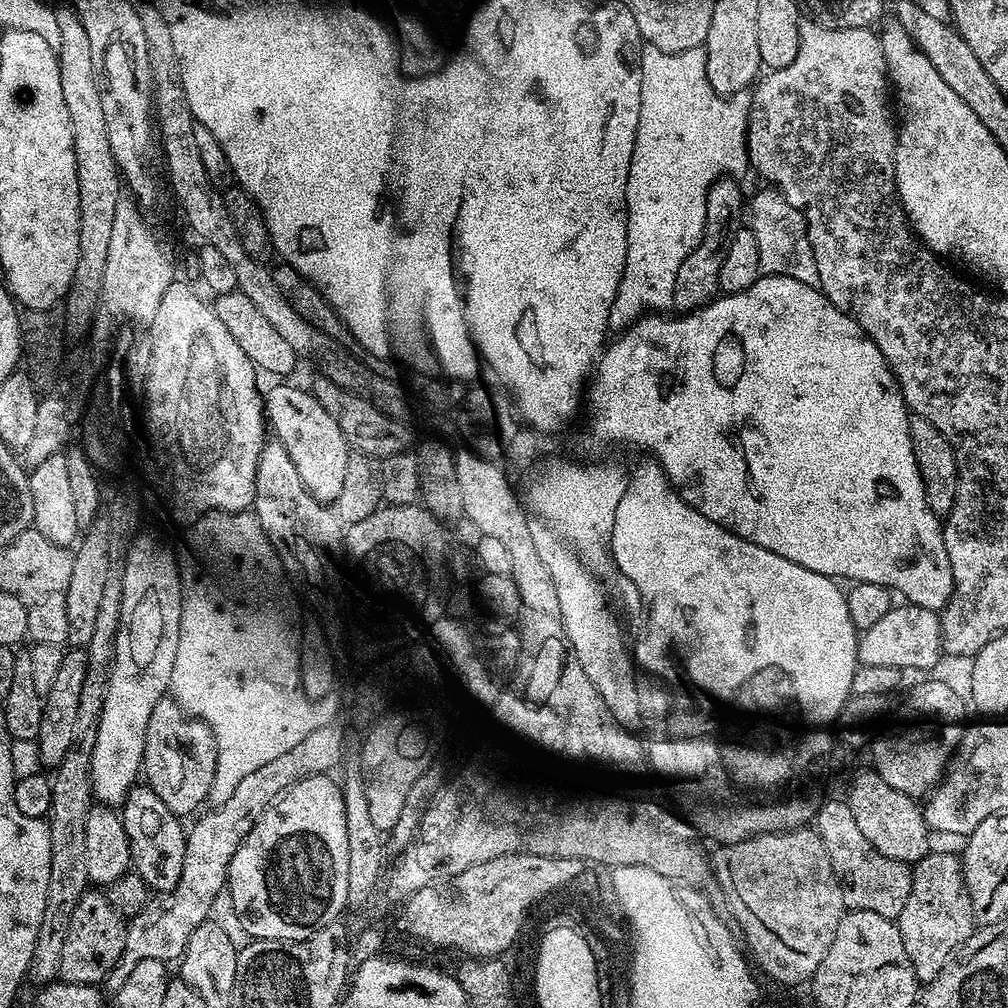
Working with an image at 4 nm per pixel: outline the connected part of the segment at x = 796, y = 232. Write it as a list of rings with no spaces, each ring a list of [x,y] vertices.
[[[772,190],[772,193],[763,196],[762,216],[754,217],[750,227],[757,239],[760,271],[763,275],[786,276],[812,287],[819,285],[820,275],[813,247],[810,246],[805,216],[783,193]]]

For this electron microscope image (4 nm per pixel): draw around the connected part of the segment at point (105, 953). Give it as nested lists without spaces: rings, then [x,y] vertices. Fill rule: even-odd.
[[[100,890],[86,891],[80,900],[80,905],[76,907],[70,918],[70,934],[66,934],[66,942],[62,946],[59,979],[65,984],[103,985],[114,970],[114,966],[124,958],[127,933],[128,926],[125,917],[120,916],[118,910],[114,910],[114,906],[108,904],[107,895]]]

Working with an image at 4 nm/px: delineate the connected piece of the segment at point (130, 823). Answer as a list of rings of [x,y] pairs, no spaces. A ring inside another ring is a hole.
[[[133,786],[128,791],[128,797],[124,799],[122,805],[122,819],[124,829],[128,835],[130,842],[130,850],[132,851],[132,868],[144,881],[146,886],[156,894],[167,894],[174,890],[174,886],[178,886],[178,878],[182,878],[182,862],[186,858],[186,828],[181,817],[174,815],[170,810],[170,806],[166,806],[166,802],[162,802],[162,798],[158,798],[158,794],[154,794],[154,790],[147,786]]]

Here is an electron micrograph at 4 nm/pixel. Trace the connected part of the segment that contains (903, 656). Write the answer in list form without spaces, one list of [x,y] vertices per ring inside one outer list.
[[[907,602],[894,606],[870,630],[859,633],[858,660],[866,666],[894,666],[908,670],[911,664],[932,668],[942,657],[940,646],[940,618],[933,609],[920,608]]]

